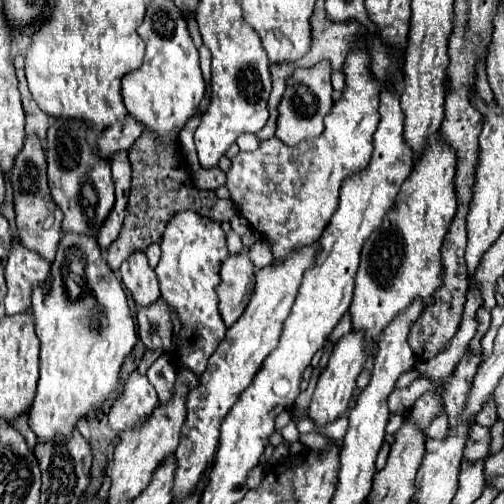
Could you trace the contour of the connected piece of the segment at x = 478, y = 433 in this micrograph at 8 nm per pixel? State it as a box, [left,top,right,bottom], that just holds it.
[464,424,490,460]

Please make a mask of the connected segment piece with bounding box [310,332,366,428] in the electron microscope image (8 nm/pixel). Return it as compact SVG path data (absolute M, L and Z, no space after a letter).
M350 332L344 338L340 338L340 342L336 344L336 348L330 354L330 362L328 362L326 370L318 378L318 386L312 396L312 404L310 404L310 420L318 428L338 420L348 410L348 402L350 402L352 392L356 388L356 376L362 372L364 364L366 364L364 336L358 332Z

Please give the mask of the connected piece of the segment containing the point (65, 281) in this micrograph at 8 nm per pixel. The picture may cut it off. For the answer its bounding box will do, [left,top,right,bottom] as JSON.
[28,234,136,442]

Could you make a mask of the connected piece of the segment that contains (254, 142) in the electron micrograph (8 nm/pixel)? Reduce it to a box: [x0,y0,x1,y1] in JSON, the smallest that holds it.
[236,134,260,152]

